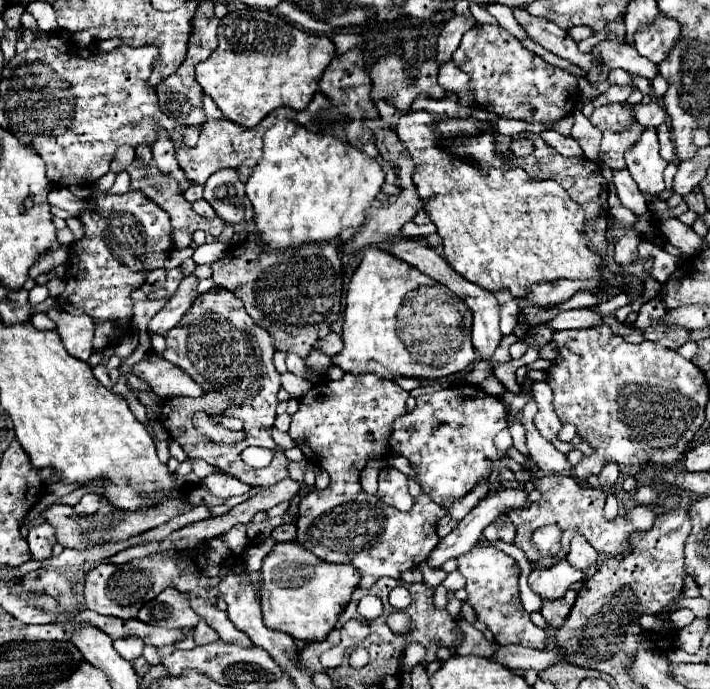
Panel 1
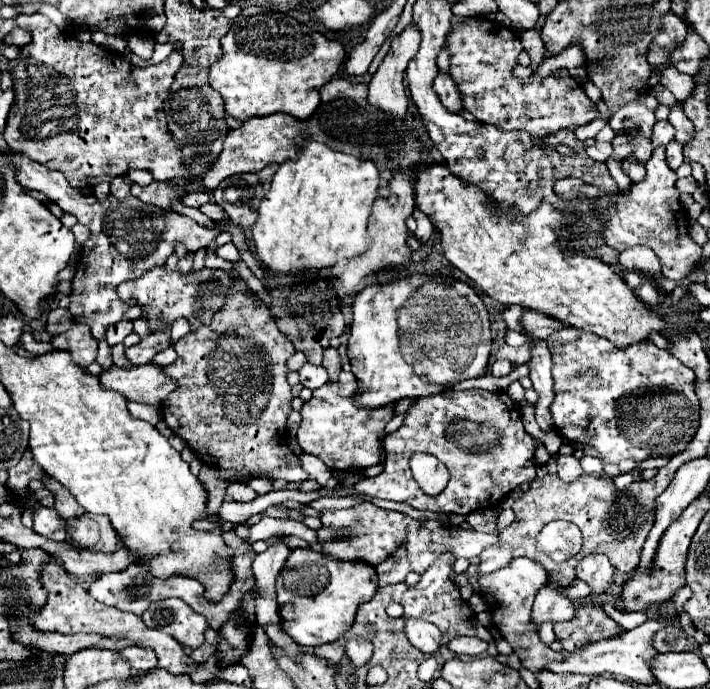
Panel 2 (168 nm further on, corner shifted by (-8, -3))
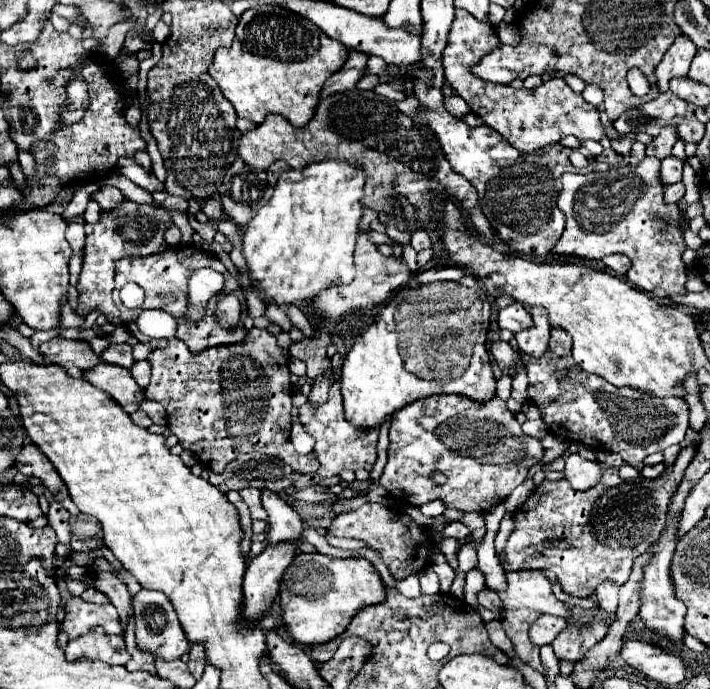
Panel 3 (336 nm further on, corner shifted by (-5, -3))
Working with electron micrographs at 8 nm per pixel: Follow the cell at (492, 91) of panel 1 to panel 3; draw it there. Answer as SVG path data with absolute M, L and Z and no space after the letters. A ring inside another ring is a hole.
M456 10L456 18L452 22L448 46L442 52L442 64L446 72L446 80L452 90L466 100L470 110L480 116L480 120L500 132L516 150L534 152L548 144L560 142L564 136L572 134L580 140L600 140L604 136L604 128L600 124L600 112L592 104L584 102L582 94L576 94L564 78L550 78L542 86L534 90L516 90L504 84L492 84L488 80L472 74L472 68L494 48L500 46L496 30L488 22L480 22L472 18L466 10Z

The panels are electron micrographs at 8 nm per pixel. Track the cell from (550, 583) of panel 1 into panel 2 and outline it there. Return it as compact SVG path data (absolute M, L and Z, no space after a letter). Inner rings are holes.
M549 584L539 590L533 604L533 622L541 628L543 622L567 622L575 616L573 602L559 592L557 586Z

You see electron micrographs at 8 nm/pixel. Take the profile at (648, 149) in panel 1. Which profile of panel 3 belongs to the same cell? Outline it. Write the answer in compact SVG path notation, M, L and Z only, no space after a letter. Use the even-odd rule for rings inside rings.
M644 158L638 166L620 166L620 168L614 168L614 170L606 170L606 172L590 172L590 174L562 174L562 192L558 194L558 206L560 210L566 214L566 228L564 228L564 234L556 246L556 254L570 254L570 256L580 256L580 258L590 258L590 260L602 260L604 256L608 254L626 254L630 260L632 260L632 268L628 270L628 280L638 286L640 290L644 292L652 292L660 298L668 298L672 294L684 294L686 292L686 276L688 276L688 268L686 264L682 262L682 252L686 250L686 242L684 242L684 232L682 232L682 214L680 214L680 208L678 204L666 204L664 202L664 184L662 184L662 178L660 178L660 160L658 158Z

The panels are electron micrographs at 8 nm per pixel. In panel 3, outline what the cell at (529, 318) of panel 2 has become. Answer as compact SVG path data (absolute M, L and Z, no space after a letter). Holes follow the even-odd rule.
M514 302L514 304L506 306L504 310L500 310L498 326L516 334L516 332L532 328L532 316L526 312L524 306L520 306L520 302Z

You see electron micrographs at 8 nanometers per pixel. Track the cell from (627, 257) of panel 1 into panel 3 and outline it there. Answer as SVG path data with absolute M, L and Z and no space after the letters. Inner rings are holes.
M612 254L612 256L604 256L602 258L602 262L610 268L610 270L614 270L616 274L626 274L628 270L630 270L630 262L628 262L628 258L624 256L624 254Z

